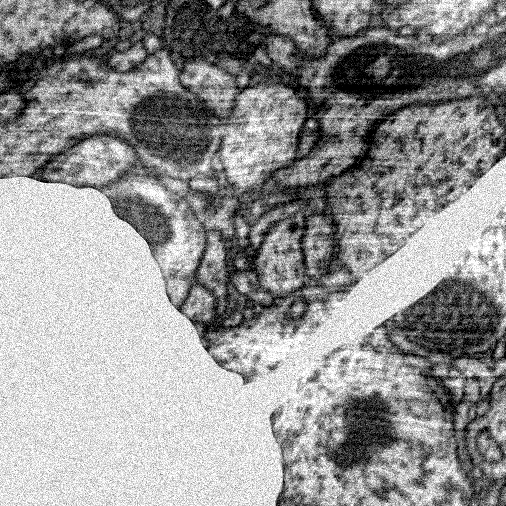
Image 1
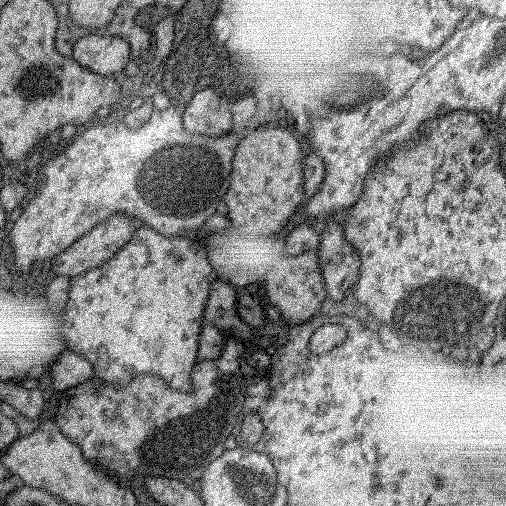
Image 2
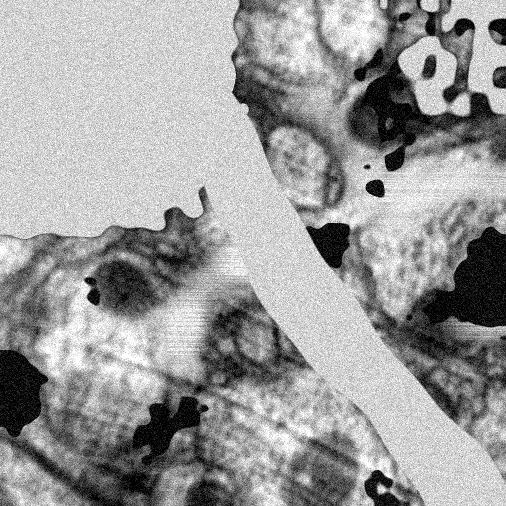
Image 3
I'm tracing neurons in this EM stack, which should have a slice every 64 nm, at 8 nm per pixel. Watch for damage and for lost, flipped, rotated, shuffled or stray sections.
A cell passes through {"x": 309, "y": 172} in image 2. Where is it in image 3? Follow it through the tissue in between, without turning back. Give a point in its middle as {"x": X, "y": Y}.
{"x": 336, "y": 179}

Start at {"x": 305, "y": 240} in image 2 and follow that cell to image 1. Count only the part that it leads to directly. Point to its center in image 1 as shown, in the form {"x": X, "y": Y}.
{"x": 256, "y": 234}

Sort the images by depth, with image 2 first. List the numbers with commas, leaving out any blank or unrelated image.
2, 1, 3

